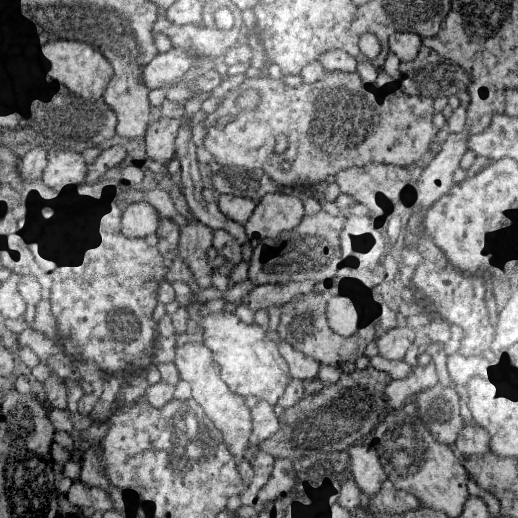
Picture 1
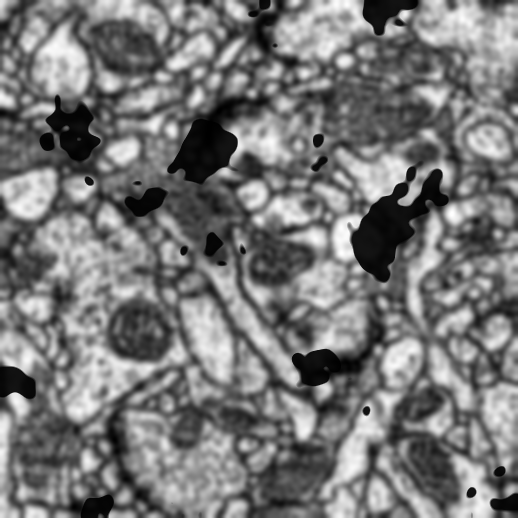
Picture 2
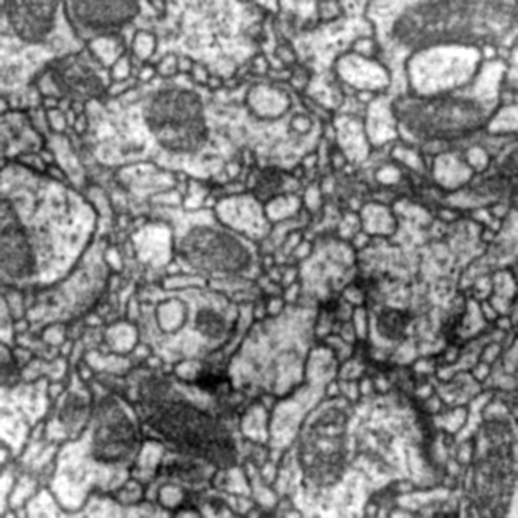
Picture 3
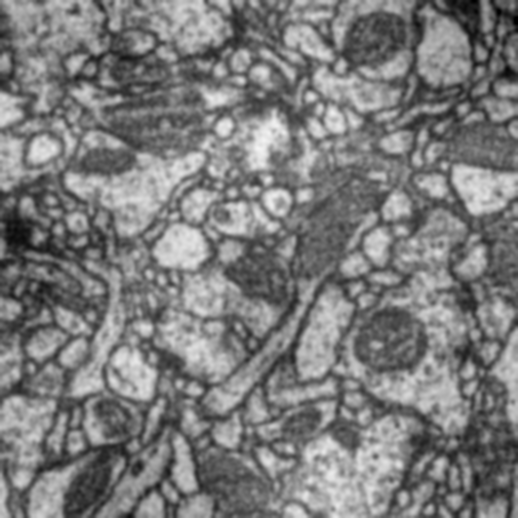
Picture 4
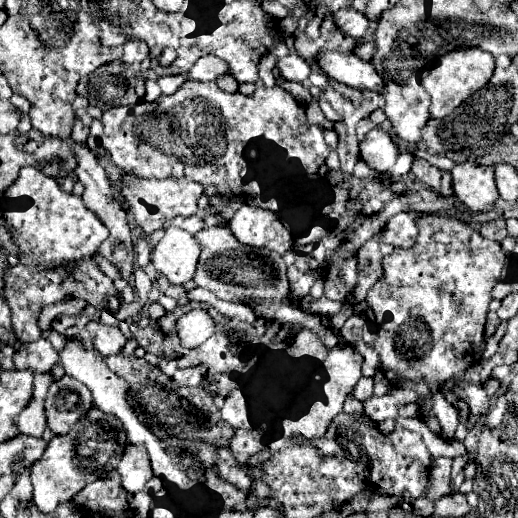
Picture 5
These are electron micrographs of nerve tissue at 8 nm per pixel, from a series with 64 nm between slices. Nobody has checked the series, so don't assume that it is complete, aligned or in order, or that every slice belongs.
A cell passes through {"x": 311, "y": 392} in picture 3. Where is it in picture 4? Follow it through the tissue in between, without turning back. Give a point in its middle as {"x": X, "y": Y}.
{"x": 329, "y": 316}

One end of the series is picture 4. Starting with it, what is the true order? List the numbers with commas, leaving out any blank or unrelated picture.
4, 2, 5, 1, 3

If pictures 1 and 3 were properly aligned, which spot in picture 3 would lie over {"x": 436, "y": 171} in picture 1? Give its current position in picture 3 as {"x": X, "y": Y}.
{"x": 81, "y": 171}

